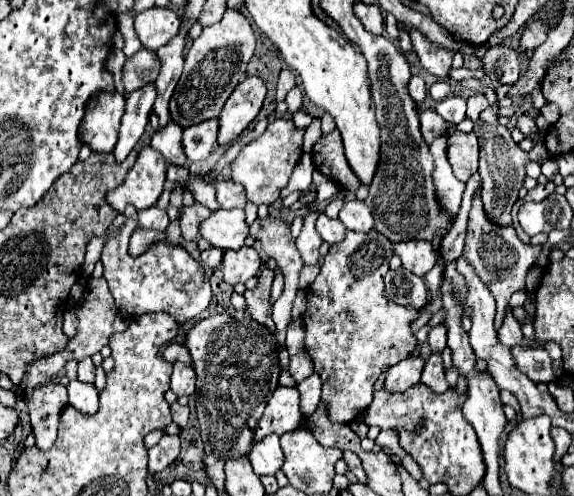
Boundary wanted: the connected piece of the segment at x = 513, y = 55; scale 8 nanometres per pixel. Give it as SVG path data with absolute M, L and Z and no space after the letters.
M489 47L487 53L481 57L483 63L483 73L491 79L497 81L501 85L513 85L519 79L519 71L521 71L521 55L517 53L517 49L511 47Z

